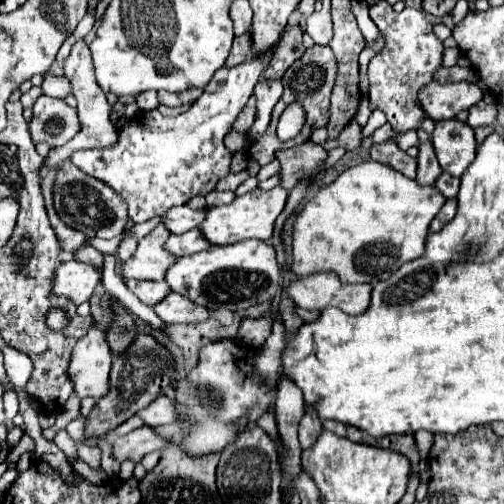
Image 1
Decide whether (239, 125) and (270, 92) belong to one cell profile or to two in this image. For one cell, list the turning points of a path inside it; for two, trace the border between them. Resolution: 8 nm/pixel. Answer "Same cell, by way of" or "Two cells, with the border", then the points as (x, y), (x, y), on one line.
Two cells, with the border (247, 134), (247, 132), (252, 128), (252, 125), (255, 121), (255, 114), (257, 114), (257, 99), (256, 96), (253, 94)

